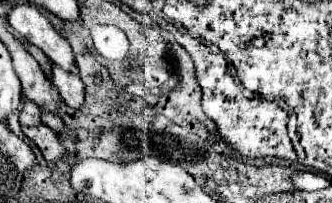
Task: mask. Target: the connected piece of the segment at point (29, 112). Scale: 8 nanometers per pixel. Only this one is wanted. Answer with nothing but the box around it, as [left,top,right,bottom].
[20,102,42,126]

